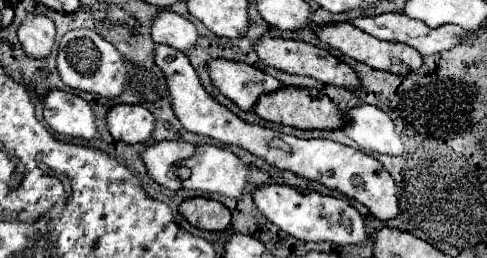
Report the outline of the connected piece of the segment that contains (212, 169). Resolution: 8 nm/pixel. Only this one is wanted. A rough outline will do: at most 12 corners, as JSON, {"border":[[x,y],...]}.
{"border":[[195,145],[185,189],[239,199],[249,167],[227,147]]}

